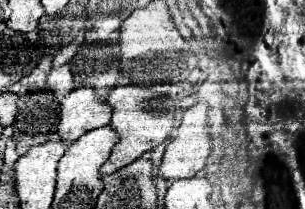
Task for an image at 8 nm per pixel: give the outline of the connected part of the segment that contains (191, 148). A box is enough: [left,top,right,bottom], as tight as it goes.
[159,104,211,180]

